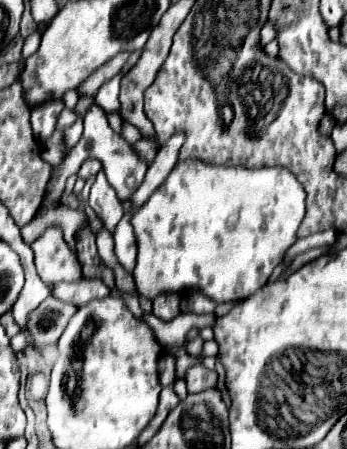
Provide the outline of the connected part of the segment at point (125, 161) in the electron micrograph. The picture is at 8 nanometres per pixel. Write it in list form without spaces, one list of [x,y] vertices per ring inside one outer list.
[[[91,105],[91,109],[87,111],[87,115],[83,117],[83,125],[84,130],[80,141],[71,149],[71,153],[65,157],[65,161],[63,161],[63,163],[57,167],[57,171],[55,171],[55,179],[51,181],[51,189],[49,189],[49,195],[45,197],[45,205],[43,205],[43,207],[47,207],[47,209],[51,209],[51,207],[55,207],[55,205],[59,203],[61,191],[63,191],[63,187],[65,187],[65,179],[67,179],[69,175],[77,173],[82,163],[85,159],[89,159],[89,157],[95,157],[95,159],[99,159],[99,161],[103,163],[105,177],[107,177],[109,185],[113,185],[113,189],[117,191],[117,197],[119,197],[121,201],[131,199],[131,195],[137,191],[137,187],[139,187],[139,185],[143,183],[143,179],[145,179],[145,173],[147,173],[147,169],[149,169],[149,163],[147,163],[145,159],[141,159],[141,157],[133,151],[133,147],[131,147],[121,135],[117,135],[117,133],[109,127],[107,115],[105,115],[97,105]]]

